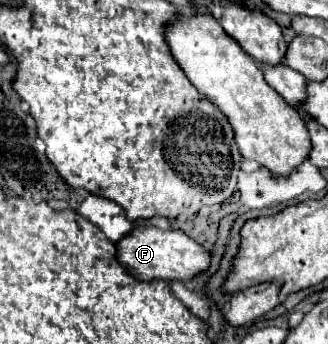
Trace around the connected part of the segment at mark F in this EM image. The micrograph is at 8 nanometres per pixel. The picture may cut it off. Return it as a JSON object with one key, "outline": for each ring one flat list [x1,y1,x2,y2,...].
{"outline":[[136,226,134,232,130,232,124,240,118,242,118,258,122,266,128,270,128,274,144,282,150,280,190,282,192,278,204,274,210,268,210,252,204,246,200,246,180,230,160,230,156,226,148,228]]}

